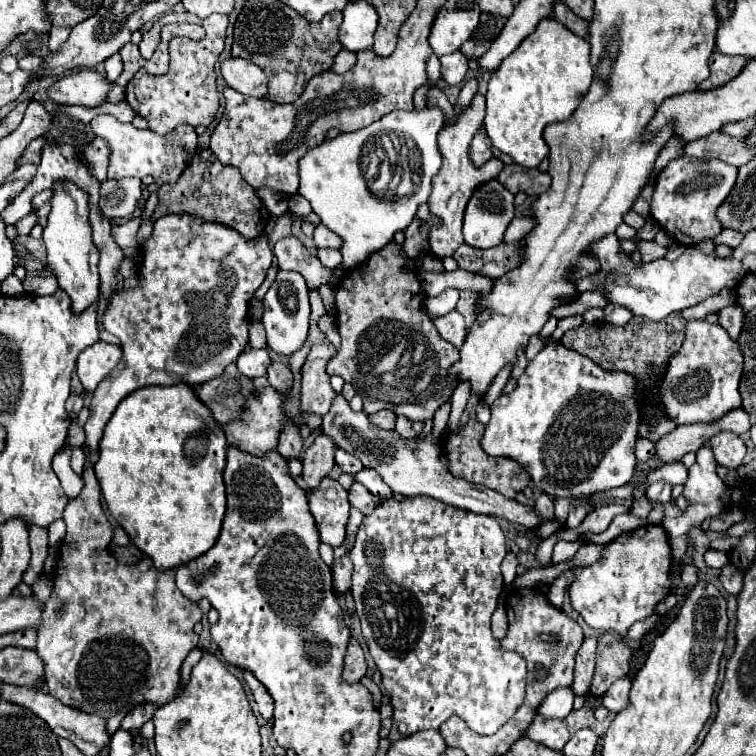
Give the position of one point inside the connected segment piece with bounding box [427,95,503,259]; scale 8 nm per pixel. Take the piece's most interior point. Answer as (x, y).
(453, 186)

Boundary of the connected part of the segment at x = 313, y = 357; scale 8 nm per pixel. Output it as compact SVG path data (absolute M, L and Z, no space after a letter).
M315 343L305 359L305 365L301 369L303 373L301 409L305 413L325 415L331 407L333 397L337 395L325 371L325 365L333 355L335 355L335 347L331 343Z

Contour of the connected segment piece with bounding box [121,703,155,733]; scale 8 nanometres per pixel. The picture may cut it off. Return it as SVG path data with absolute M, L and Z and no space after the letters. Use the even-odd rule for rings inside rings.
M153 703L137 705L137 707L133 707L133 709L125 715L125 719L121 721L121 727L123 727L125 731L131 731L131 733L133 733L133 731L141 729L141 725L153 717L153 711L155 711L155 705L153 705Z

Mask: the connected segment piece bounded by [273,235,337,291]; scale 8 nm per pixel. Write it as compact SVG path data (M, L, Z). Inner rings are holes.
M295 235L279 239L275 243L275 247L273 247L273 253L277 257L279 269L297 271L297 273L301 273L305 277L305 283L307 283L309 291L319 289L321 285L329 283L329 279L337 271L337 269L333 269L333 271L323 269L317 255L313 255Z

